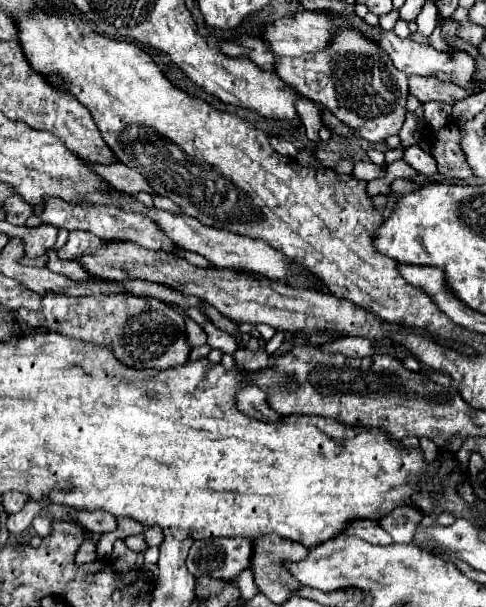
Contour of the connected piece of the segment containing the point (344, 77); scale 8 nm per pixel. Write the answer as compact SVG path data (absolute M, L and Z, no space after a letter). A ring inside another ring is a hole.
M342 22L340 32L324 50L312 56L278 58L276 72L284 80L284 84L296 88L296 92L304 94L306 98L310 96L310 100L328 108L328 112L332 112L342 124L356 130L368 142L384 142L384 138L398 134L398 130L402 128L406 114L406 98L408 98L408 76L404 76L404 72L394 68L392 60L378 46L366 40L364 34L352 30L348 22Z

